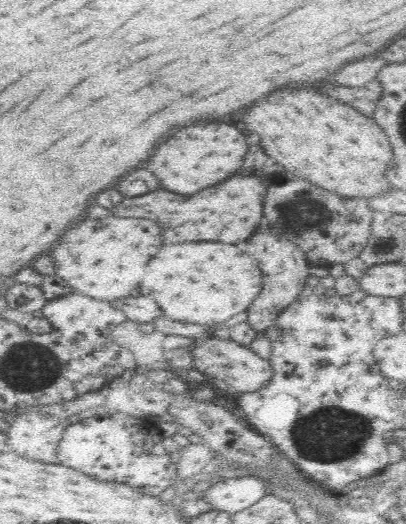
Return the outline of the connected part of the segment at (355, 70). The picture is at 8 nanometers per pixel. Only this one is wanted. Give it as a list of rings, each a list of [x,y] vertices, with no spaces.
[[[376,55],[376,59],[370,57],[368,61],[356,61],[356,63],[344,65],[334,75],[334,83],[344,85],[344,87],[363,87],[376,79],[379,71],[386,65],[386,62],[378,55]]]

